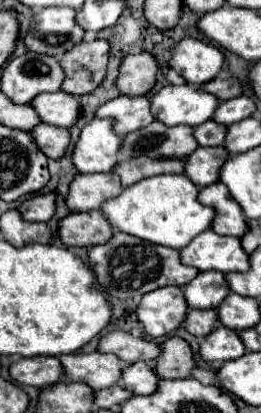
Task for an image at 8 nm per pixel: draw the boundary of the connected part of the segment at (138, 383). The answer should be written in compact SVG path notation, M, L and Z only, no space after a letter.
M136 362L128 368L124 368L122 380L118 382L126 390L132 390L132 394L152 394L158 388L158 374L154 366L148 362Z

